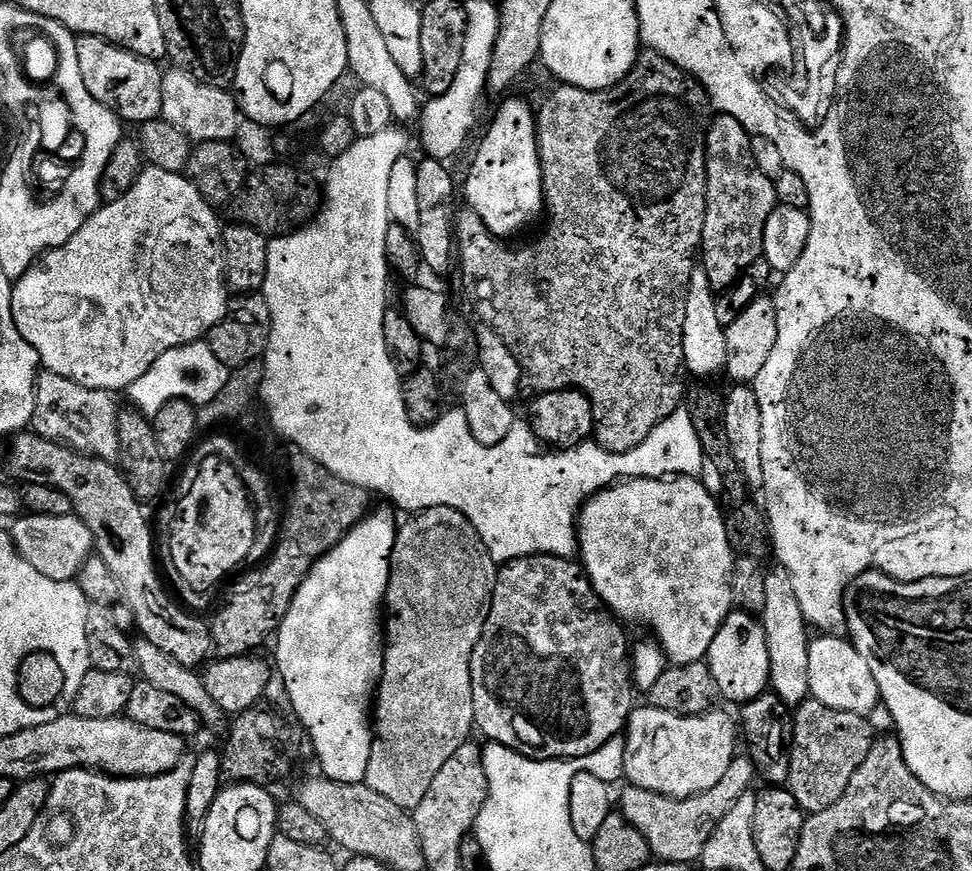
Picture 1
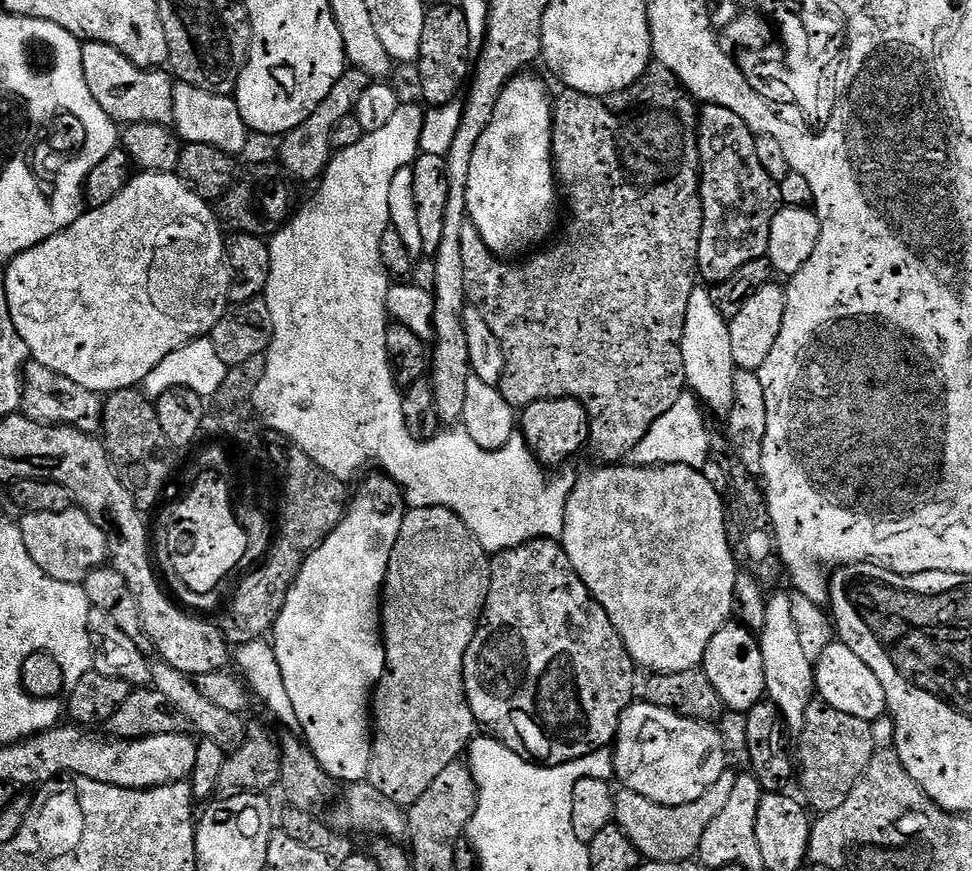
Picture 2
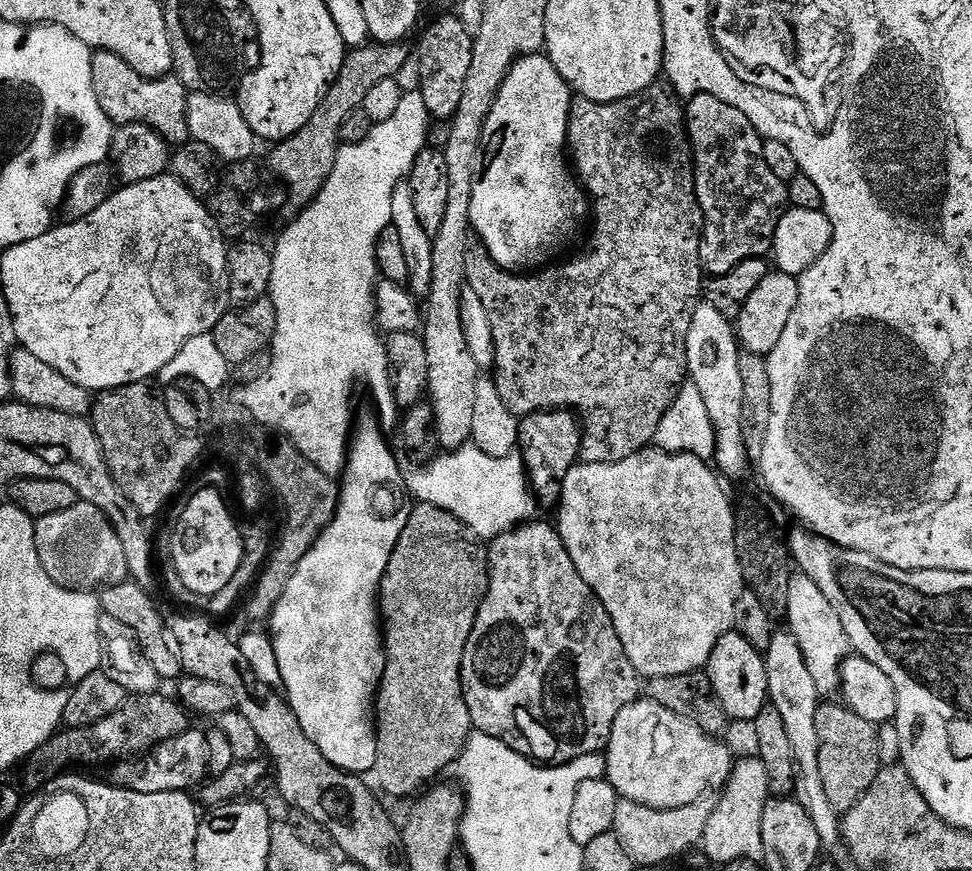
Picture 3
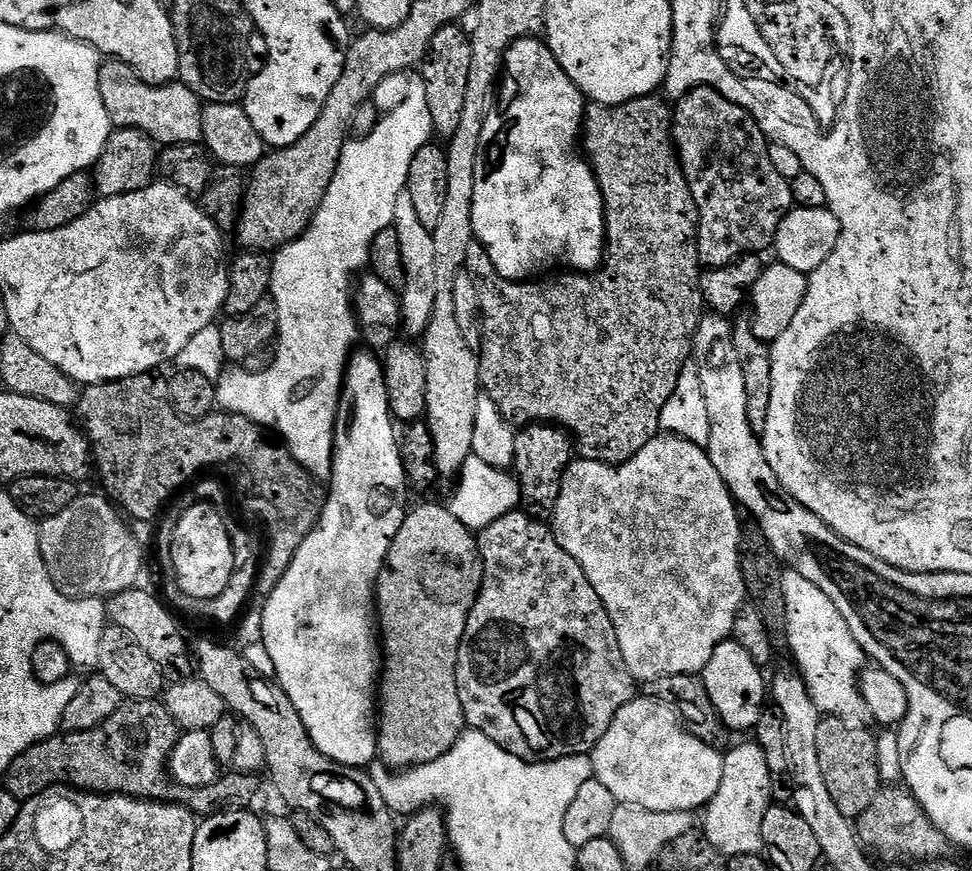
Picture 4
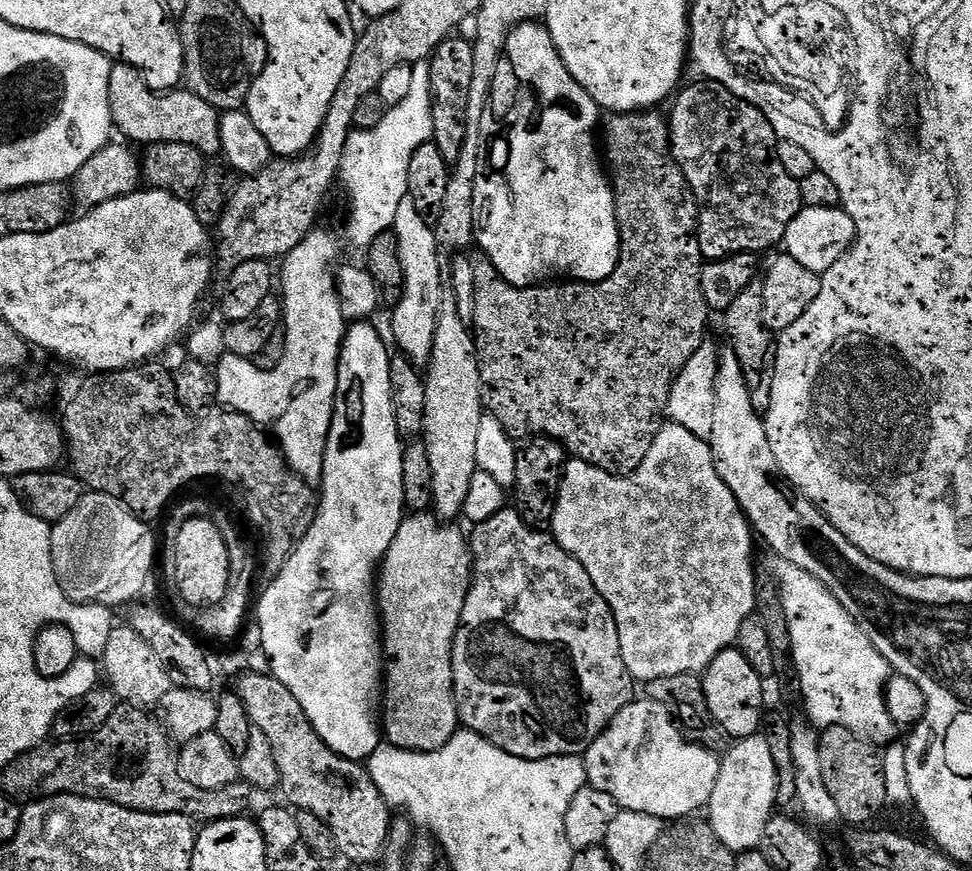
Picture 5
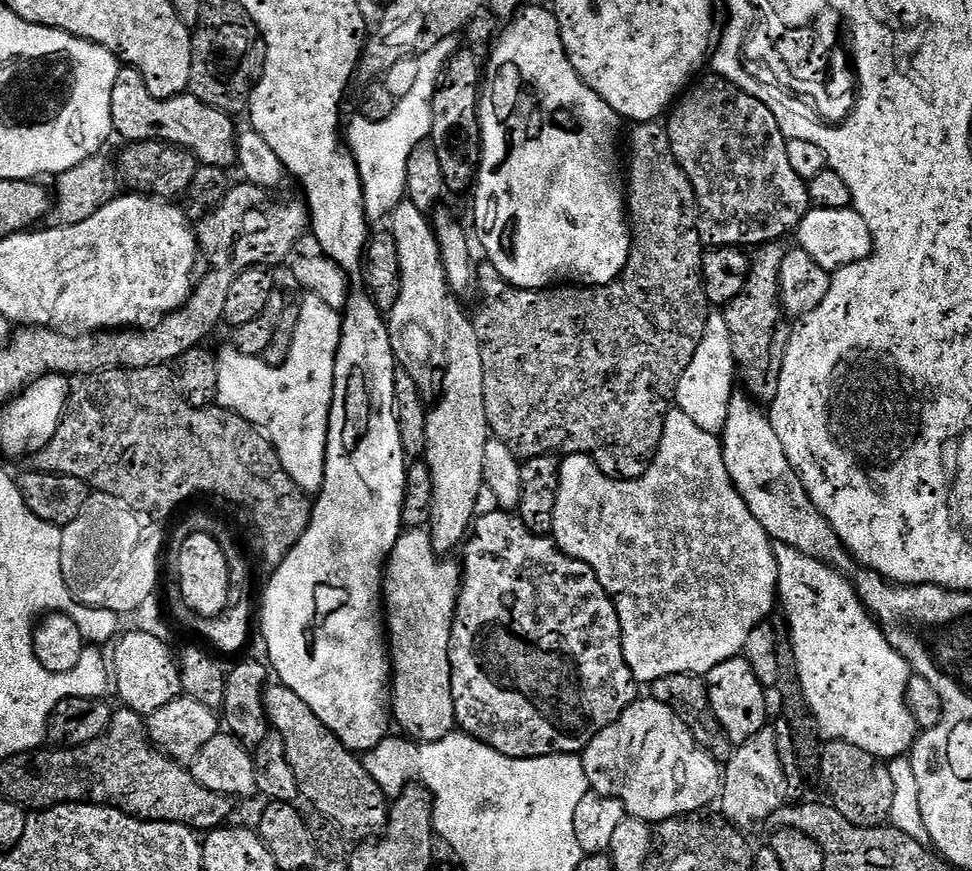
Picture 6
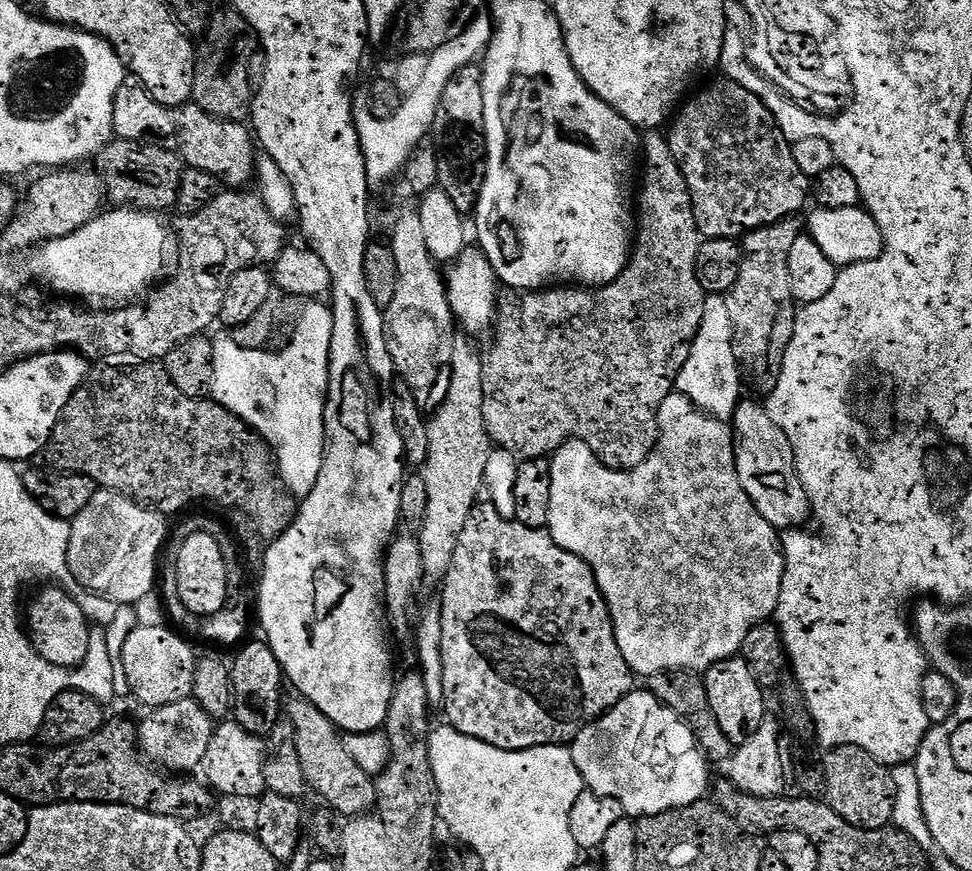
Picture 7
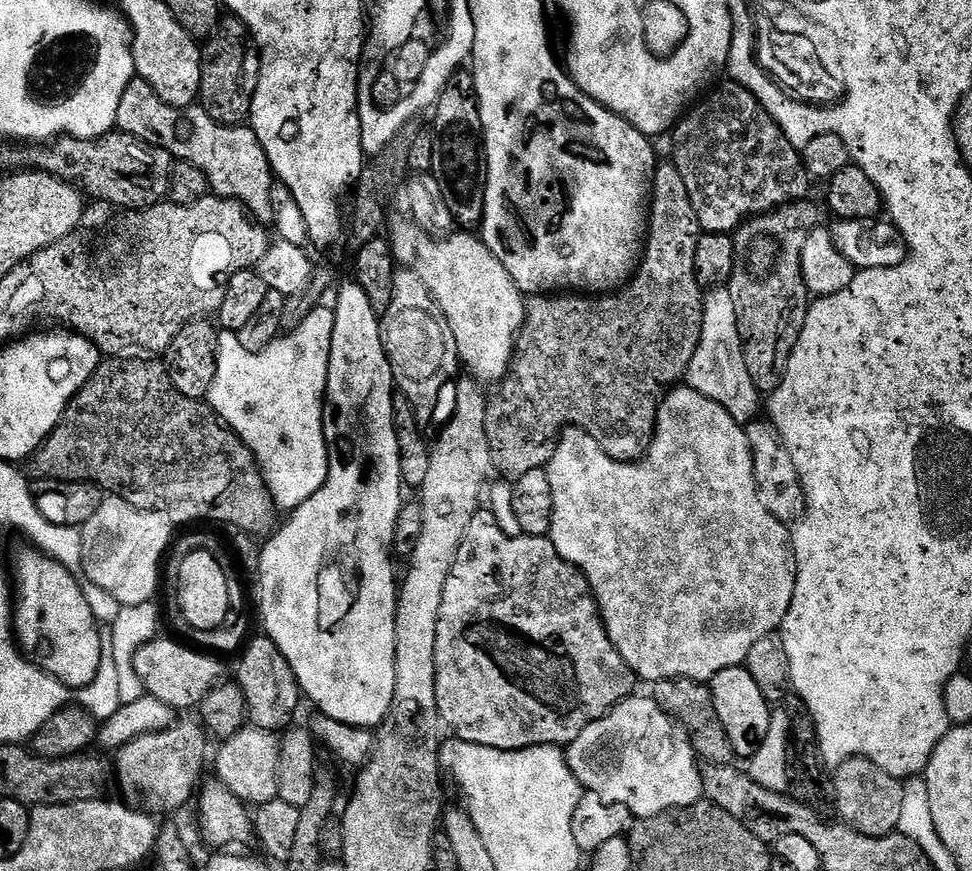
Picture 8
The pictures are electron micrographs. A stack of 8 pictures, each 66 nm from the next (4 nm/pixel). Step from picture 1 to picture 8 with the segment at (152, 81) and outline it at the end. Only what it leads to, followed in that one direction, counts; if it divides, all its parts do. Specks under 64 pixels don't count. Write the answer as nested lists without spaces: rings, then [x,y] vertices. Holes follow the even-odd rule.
[[[133,78],[130,86],[126,86],[126,94],[122,94],[122,102],[118,102],[116,128],[152,148],[167,148],[177,161],[198,166],[208,176],[208,187],[215,195],[237,200],[251,212],[253,220],[265,226],[273,223],[276,207],[271,204],[272,167],[251,127],[219,124],[199,106],[170,106],[154,94],[146,81]]]

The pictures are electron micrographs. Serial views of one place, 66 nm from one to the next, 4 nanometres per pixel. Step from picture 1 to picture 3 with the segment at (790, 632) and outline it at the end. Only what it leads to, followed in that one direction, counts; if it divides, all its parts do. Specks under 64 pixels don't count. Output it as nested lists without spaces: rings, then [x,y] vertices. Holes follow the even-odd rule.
[[[788,630],[773,631],[770,650],[763,653],[768,679],[768,698],[771,707],[782,714],[782,723],[786,726],[786,735],[790,738],[790,750],[794,750],[796,763],[796,794],[795,800],[800,803],[802,810],[810,814],[814,827],[818,830],[818,838],[825,849],[841,847],[842,816],[830,806],[826,798],[826,790],[820,781],[818,770],[818,726],[816,715],[822,703],[818,687],[814,684],[813,675],[802,656],[802,649]]]

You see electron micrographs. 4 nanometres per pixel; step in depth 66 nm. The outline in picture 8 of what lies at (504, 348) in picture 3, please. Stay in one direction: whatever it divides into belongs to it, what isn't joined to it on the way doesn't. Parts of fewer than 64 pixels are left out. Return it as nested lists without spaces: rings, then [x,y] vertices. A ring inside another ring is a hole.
[[[660,162],[656,165],[656,175],[652,178],[652,191],[650,193],[650,215],[648,217],[648,230],[646,233],[646,243],[642,253],[642,259],[634,273],[629,279],[628,283],[623,285],[619,290],[611,294],[600,294],[595,298],[589,298],[584,294],[541,294],[533,296],[527,301],[526,304],[526,315],[524,317],[524,326],[520,330],[519,336],[516,338],[516,350],[512,358],[511,364],[508,365],[508,372],[504,376],[503,380],[499,381],[496,393],[491,393],[490,399],[488,400],[488,409],[486,410],[486,438],[490,442],[490,450],[492,451],[492,466],[493,469],[498,473],[501,472],[501,477],[507,478],[509,481],[515,482],[518,478],[522,478],[522,474],[527,474],[528,471],[534,470],[535,468],[544,468],[548,463],[548,459],[554,454],[556,449],[556,442],[560,439],[560,433],[565,428],[571,426],[573,428],[581,428],[586,430],[590,434],[590,438],[594,438],[594,442],[598,442],[598,446],[602,446],[602,450],[610,458],[620,460],[624,464],[631,464],[638,460],[643,460],[644,455],[648,452],[648,447],[652,444],[652,435],[656,432],[656,415],[660,409],[660,402],[662,397],[665,395],[666,390],[671,389],[673,386],[679,385],[681,381],[687,377],[688,367],[690,362],[694,358],[694,350],[698,350],[698,342],[702,338],[702,318],[704,317],[704,297],[706,295],[705,289],[700,287],[698,278],[694,274],[694,250],[696,249],[696,242],[702,235],[702,229],[698,218],[694,214],[694,206],[690,202],[690,194],[686,194],[686,182],[682,182],[682,174],[678,174],[676,165],[671,162]]]

